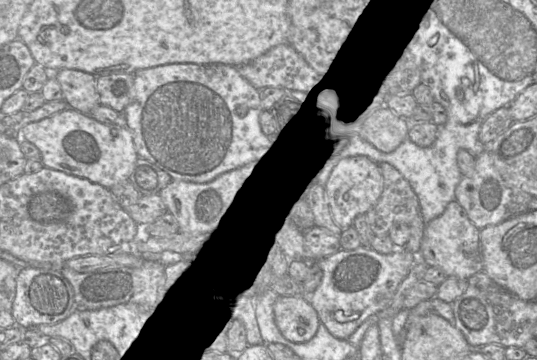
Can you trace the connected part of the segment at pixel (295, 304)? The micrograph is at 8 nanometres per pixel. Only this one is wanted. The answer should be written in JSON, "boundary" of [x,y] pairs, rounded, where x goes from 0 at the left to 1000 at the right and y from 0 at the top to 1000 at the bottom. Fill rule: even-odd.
{"boundary":[[[566,822],[516,825],[508,867],[520,919],[546,953],[579,944],[598,897],[590,867]]]}

